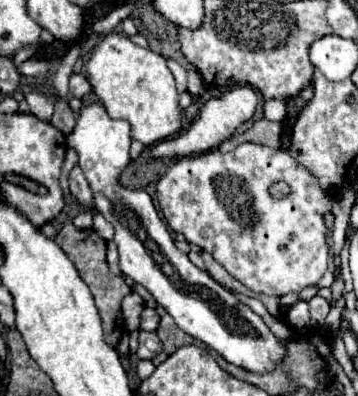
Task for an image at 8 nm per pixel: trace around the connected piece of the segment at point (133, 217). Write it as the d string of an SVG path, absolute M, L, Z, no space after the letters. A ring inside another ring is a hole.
M90 102L80 108L76 126L66 136L66 142L68 148L78 154L78 166L84 170L94 192L94 208L104 214L116 230L114 242L120 252L120 270L142 284L186 334L222 354L230 364L252 372L272 370L282 360L284 350L264 320L228 288L196 268L188 256L174 246L168 226L158 216L150 196L134 196L132 190L118 186L118 176L130 162L130 124L126 120L112 120L102 102Z

